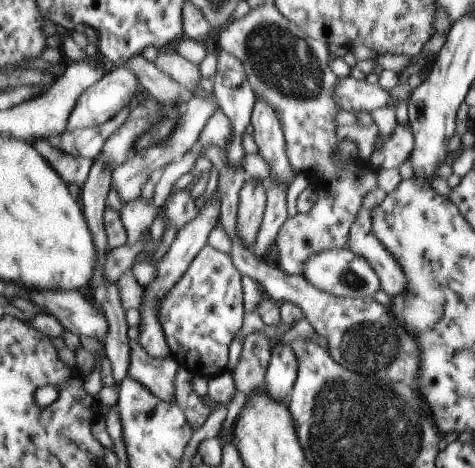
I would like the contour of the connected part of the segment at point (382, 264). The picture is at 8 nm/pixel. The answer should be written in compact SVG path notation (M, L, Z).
M372 189L365 197L351 226L347 247L362 257L374 269L379 280L379 289L390 298L402 294L407 287L404 271L377 240L371 231L372 211L384 200L382 189Z

